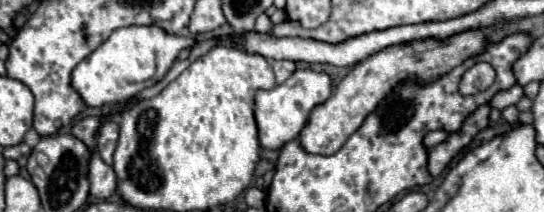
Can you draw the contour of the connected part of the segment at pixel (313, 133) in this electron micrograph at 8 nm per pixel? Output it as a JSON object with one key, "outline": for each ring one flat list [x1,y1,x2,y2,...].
{"outline":[[468,30,462,34,456,34,448,38,446,42,426,38,426,40,416,40,400,46,390,46,384,48,370,58,358,62,336,86,334,94,324,102,314,106,310,112,310,118,306,120,306,126,300,130,298,142,300,148,308,154,336,154,346,138,358,130,358,126,364,122,364,118,378,106,378,102,404,78,414,78,418,82,432,82,438,76,450,72,454,66,462,64,466,58,482,52,486,46,482,30]]}

